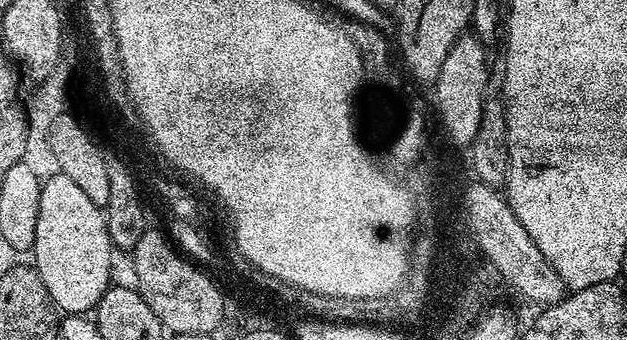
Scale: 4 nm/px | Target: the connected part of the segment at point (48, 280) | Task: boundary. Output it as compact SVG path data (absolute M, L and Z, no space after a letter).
M55 172L54 177L46 177L40 191L40 219L36 219L36 239L32 250L32 264L38 270L40 279L48 291L51 301L63 314L89 314L97 310L98 301L112 284L110 278L110 253L112 246L105 212L68 175Z

